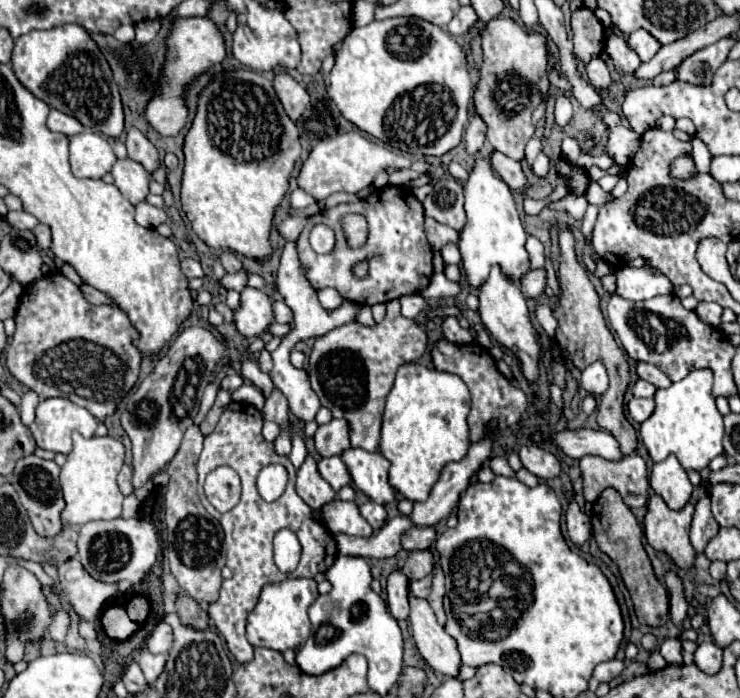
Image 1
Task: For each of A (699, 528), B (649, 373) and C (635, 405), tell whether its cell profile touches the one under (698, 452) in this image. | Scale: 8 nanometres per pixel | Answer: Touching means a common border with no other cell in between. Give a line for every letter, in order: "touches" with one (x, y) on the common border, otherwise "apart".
A: apart
B: touches (664, 387)
C: touches (652, 412)

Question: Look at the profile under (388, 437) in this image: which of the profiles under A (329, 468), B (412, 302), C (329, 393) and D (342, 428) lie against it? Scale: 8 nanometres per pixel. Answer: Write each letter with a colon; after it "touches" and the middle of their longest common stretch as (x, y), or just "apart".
A: apart
B: apart
C: touches (386, 398)
D: apart

